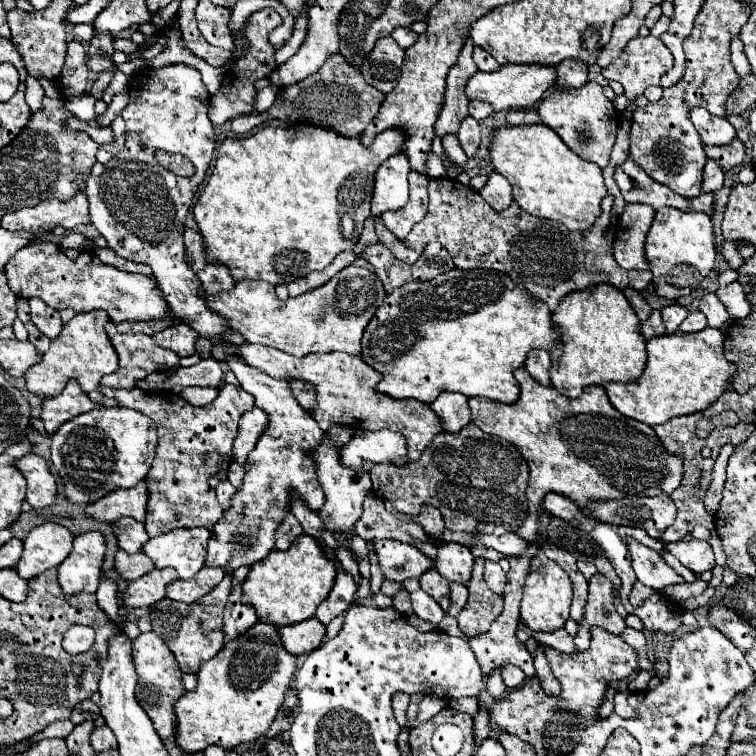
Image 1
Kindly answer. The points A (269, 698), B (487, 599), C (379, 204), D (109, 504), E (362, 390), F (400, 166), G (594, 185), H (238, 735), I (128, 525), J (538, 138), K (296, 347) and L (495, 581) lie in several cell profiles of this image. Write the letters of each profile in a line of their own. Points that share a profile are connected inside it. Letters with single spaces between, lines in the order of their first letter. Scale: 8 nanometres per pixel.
A H
B
C F
D
E
G J
I
K
L

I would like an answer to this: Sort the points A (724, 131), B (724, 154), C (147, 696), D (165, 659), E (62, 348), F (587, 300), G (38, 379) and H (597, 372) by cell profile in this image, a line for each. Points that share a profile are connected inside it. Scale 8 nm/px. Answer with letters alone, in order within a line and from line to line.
A
B
C D
E G
F H

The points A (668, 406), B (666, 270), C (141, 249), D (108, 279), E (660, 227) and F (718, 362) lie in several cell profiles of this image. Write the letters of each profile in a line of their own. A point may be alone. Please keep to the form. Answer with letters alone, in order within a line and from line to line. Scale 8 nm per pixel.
A F
B E
C
D

